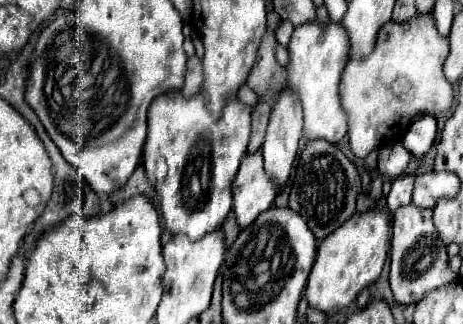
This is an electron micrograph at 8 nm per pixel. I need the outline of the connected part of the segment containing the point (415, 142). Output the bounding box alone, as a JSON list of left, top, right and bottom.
[402,114,438,158]

